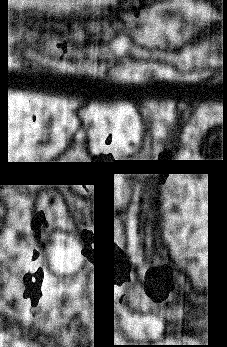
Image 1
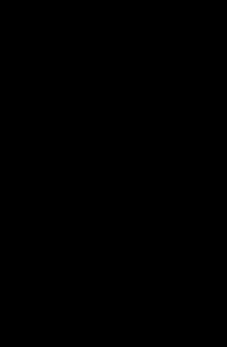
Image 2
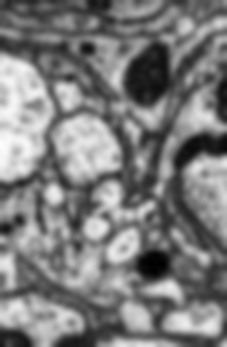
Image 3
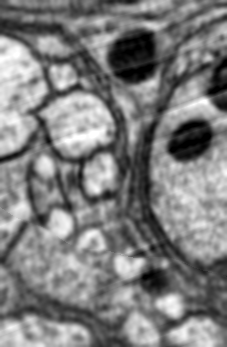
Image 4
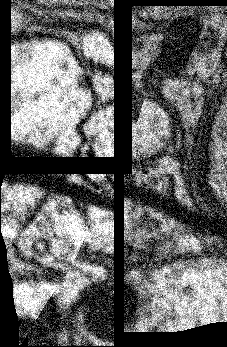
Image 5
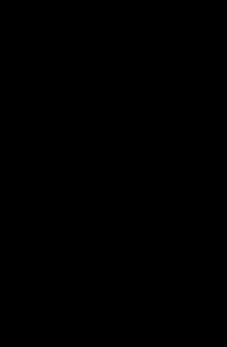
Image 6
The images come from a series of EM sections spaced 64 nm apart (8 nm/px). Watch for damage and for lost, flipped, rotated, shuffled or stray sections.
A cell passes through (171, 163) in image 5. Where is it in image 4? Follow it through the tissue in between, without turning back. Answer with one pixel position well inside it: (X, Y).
(99, 176)

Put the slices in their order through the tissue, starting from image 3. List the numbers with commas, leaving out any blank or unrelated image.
3, 4, 1, 5

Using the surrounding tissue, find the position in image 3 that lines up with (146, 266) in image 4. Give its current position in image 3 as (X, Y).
(142, 252)

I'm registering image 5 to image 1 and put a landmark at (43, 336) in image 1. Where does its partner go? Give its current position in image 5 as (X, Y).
(106, 257)

